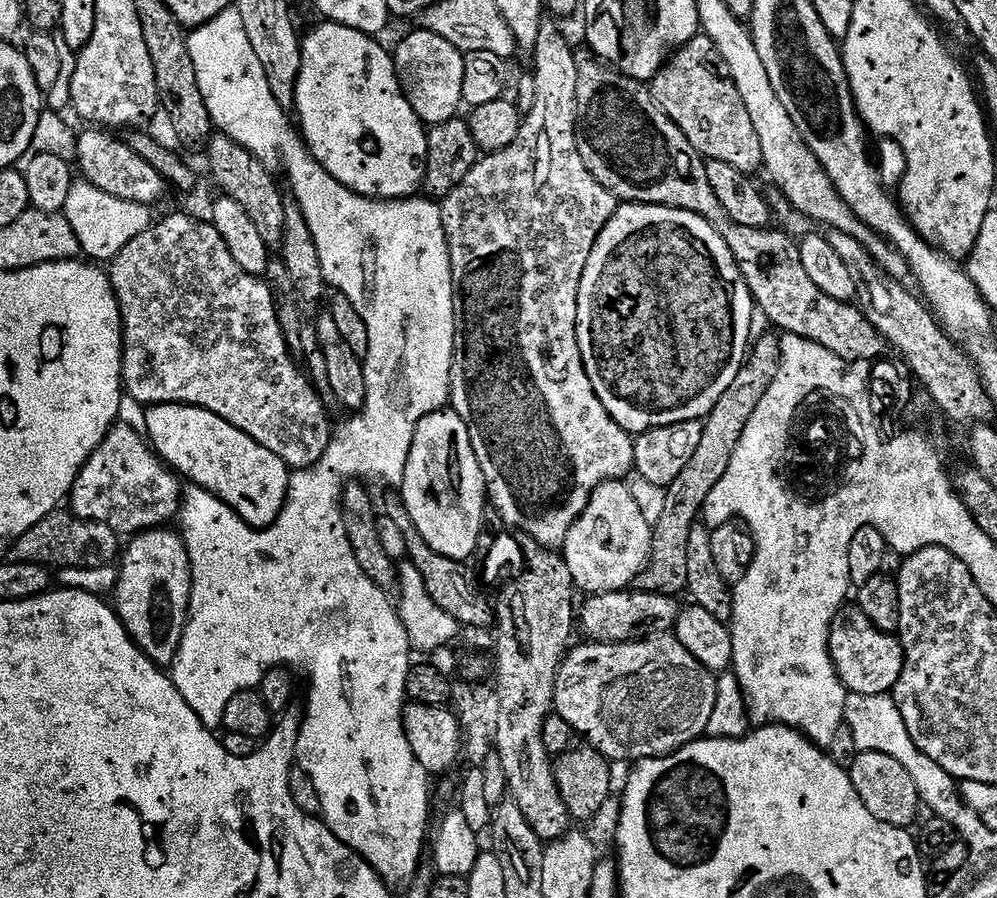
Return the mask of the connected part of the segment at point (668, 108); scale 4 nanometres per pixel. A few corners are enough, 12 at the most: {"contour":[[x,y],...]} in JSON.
{"contour":[[698,34],[652,77],[652,99],[705,161],[764,155],[742,94]]}

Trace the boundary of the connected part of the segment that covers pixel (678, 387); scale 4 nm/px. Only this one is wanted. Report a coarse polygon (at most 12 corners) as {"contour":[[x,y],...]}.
{"contour":[[621,203],[579,277],[590,386],[630,434],[703,421],[754,301],[718,230]]}

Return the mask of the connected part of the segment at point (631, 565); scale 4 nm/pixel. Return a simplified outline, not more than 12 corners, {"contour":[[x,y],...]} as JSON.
{"contour":[[624,480],[594,490],[562,555],[584,594],[623,592],[653,521]]}

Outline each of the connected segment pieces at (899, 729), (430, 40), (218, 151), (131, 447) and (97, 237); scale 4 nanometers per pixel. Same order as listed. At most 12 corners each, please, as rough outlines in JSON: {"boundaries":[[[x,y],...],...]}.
{"boundaries":[[[849,695],[860,752],[890,754],[921,803],[962,836],[981,831],[953,777],[922,754],[891,695]],[[417,30],[396,77],[425,125],[457,119],[465,53]],[[223,134],[207,141],[225,196],[279,249],[285,197],[269,167]],[[117,423],[70,493],[121,538],[180,515],[182,480]],[[73,179],[63,216],[81,253],[111,262],[153,209]]]}

